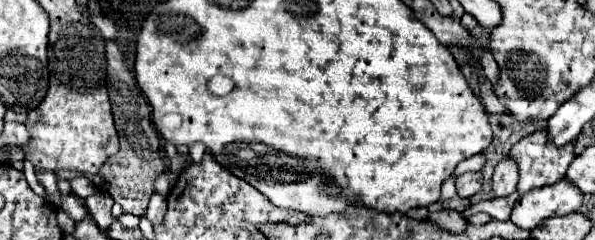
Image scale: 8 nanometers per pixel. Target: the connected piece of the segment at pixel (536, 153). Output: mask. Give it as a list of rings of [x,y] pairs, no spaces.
[[[545,131],[523,137],[509,153],[509,159],[513,159],[519,167],[517,193],[525,195],[531,189],[557,183],[565,177],[573,157],[573,143],[567,145],[567,149],[555,149],[553,145],[547,145]]]

